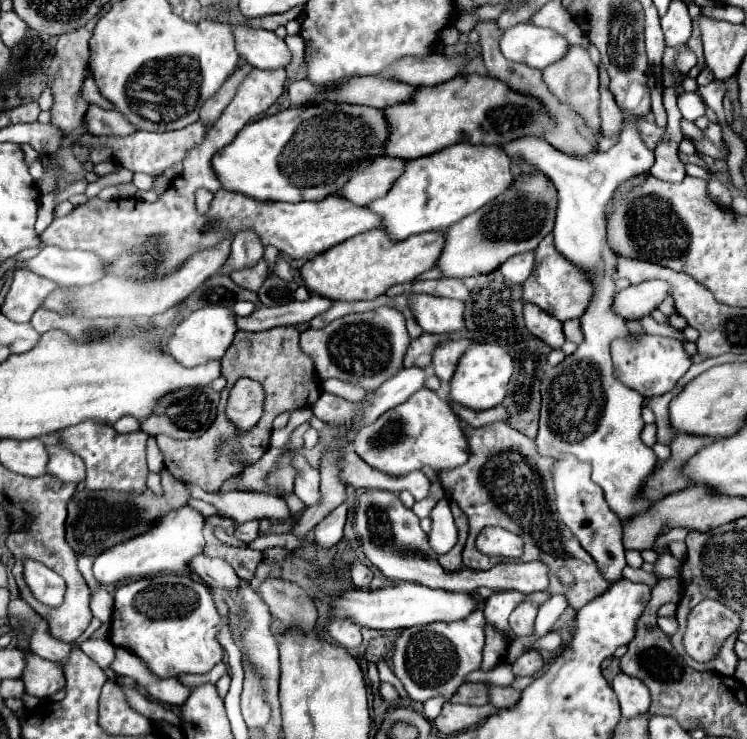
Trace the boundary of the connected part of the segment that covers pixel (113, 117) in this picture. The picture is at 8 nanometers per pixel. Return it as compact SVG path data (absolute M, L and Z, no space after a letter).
M90 106L86 114L86 132L94 136L128 136L136 132L136 126L132 126L118 110Z

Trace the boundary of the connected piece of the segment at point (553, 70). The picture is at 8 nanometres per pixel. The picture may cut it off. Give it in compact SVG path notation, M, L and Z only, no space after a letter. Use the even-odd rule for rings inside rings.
M572 46L570 52L566 54L564 60L548 66L542 70L544 82L550 88L550 92L560 100L566 102L568 106L576 108L576 112L586 120L586 126L590 126L592 130L600 132L600 114L598 114L598 106L600 106L600 92L598 92L598 68L594 66L594 62L590 60L588 52L584 48Z

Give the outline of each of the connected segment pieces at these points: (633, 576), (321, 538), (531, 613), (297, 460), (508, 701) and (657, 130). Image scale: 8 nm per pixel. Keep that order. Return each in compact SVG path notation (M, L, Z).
M626 566L622 570L622 576L632 580L632 582L644 582L644 584L650 584L650 586L656 584L656 578L652 574L648 574L648 572L644 572L642 568L630 568L630 566Z
M340 504L332 514L328 514L316 528L314 528L314 546L318 550L328 550L342 540L342 528L346 522L348 506Z
M522 602L512 614L510 614L510 626L516 632L516 636L530 636L534 632L534 618L538 612L538 604Z
M300 454L294 456L294 466L298 470L296 484L294 484L294 494L306 506L314 506L316 502L320 502L320 472L318 470L312 470L308 466L306 458L300 456Z
M490 684L490 704L492 706L496 706L496 708L512 708L512 706L516 706L516 700L520 700L520 690Z
M644 118L638 122L638 128L640 128L640 134L642 134L646 146L652 148L652 150L654 150L654 148L664 140L664 136L666 136L666 128L660 128L660 126L656 126L654 122L648 122L648 120L644 120Z

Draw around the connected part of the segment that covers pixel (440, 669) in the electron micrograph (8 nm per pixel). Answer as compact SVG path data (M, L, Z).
M480 604L466 620L450 624L432 622L428 626L412 626L400 632L392 650L392 670L414 702L424 702L436 696L442 696L444 702L450 702L456 690L464 684L464 678L470 672L480 670L484 626L484 606Z

